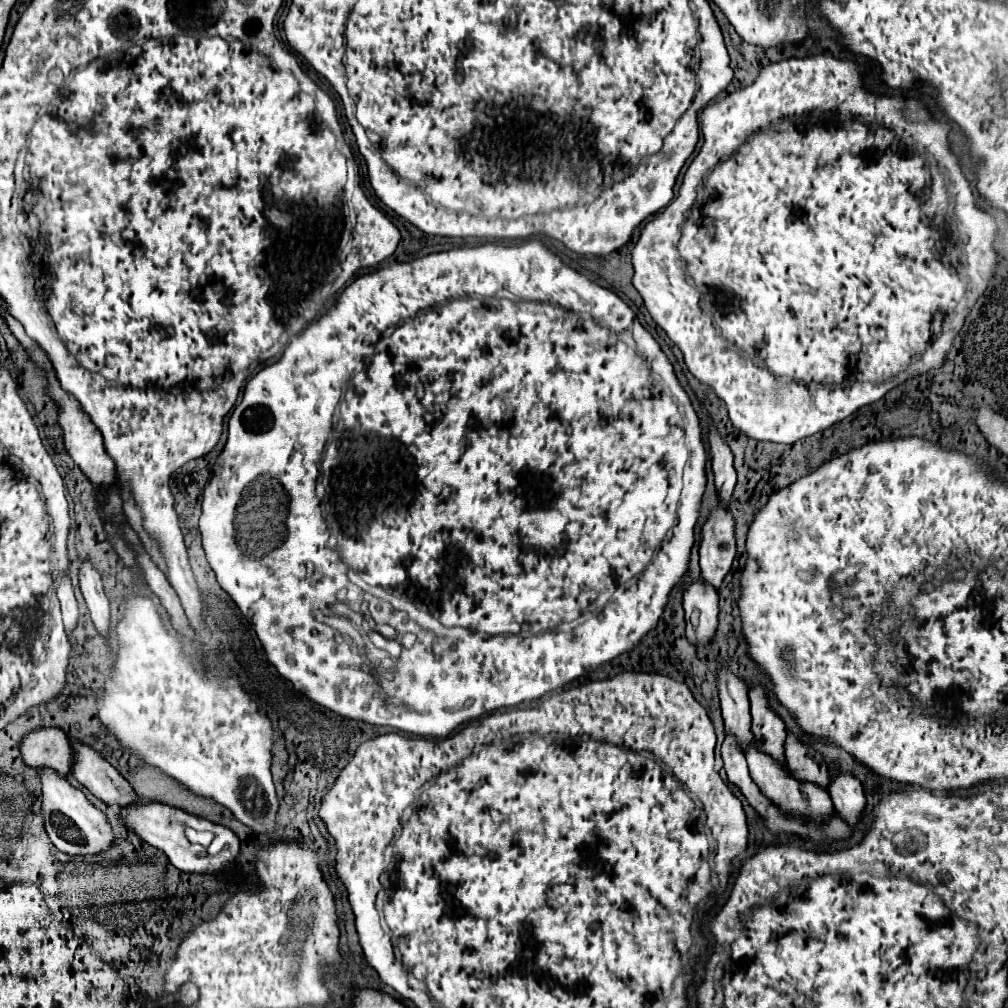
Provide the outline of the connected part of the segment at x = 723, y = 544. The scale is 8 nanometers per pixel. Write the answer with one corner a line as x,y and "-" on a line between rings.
714,508
708,522
702,528
700,544
700,568
706,584
714,584
718,590
724,576
730,572
736,556
734,518
724,508

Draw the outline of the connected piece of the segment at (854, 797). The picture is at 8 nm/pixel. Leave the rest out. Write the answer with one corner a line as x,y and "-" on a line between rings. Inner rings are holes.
838,774
830,784
830,798
836,814
850,826
856,826
866,808
866,796
862,784
850,774

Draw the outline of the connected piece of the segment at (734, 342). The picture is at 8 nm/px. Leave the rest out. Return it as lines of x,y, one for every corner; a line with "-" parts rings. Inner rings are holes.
834,56
788,58
788,60
780,60
780,62
774,62
774,64
768,64
766,68
762,68
760,74
756,76
756,80
754,80
750,86
740,88
740,90
728,94
726,98
708,104
708,106
704,108
704,112
702,112
702,134
704,134
704,144
702,144
700,152
696,154
696,158
692,160
692,164
688,166
678,196
672,200
666,208
662,208
660,212
656,212
656,214
644,224
644,228
640,230
640,236
638,236
636,244
634,244
634,248
632,248
632,264
634,264
634,278
632,278
632,284
634,284
634,288
640,292
644,304
646,304
646,308
648,308
648,312
650,312
650,316
652,316
654,322
668,334
668,338
670,338
672,342
678,344
678,348
680,348
682,354
684,354
684,362
686,362
688,370
690,370
702,384
710,386
710,388
714,390
714,394
724,402
732,426
734,426
736,430
740,430
742,434
746,434
748,438
752,438
752,440
760,440
760,442
778,442
778,444
794,444
796,440
802,440
802,438
806,438
806,436
812,436
812,434
816,434
816,432
822,432
822,430
830,428
832,424
844,420
846,416
850,416
850,414
856,412
858,408
862,408
862,406
866,406
866,404
872,404
872,402
880,400
888,390
892,390
894,386
902,384
904,380
914,378
914,376
920,376
920,374
926,374
926,372
932,370
932,368
940,368
940,366
946,362
946,356
948,356
948,352
950,352
950,348
952,348
952,344
954,344
956,334
958,334
960,328
964,326
969,309
984,295
988,282
990,282
990,278
996,274
996,266
998,266
998,262
1000,262
1000,256
998,256
998,250
996,250
996,236
998,236
996,220
994,220
988,212
980,210
980,208
976,206
976,202
974,202
974,194
972,194
972,188
970,188
970,180
968,180
968,176
964,174
964,170
962,170
962,166
960,166
956,154
954,154
949,147
948,135
951,126
947,122
932,118
932,114
926,110
924,102
920,102
920,100
916,100
916,98
904,98
904,96
900,96
900,94
892,94
892,96
888,96
888,94
886,94
886,96
882,96
882,94
872,94
870,90
864,88
864,74
866,74
866,70
868,70
868,64
858,64
858,62
854,62
854,60
842,60
842,58
834,58
-
946,188
948,188
950,194
954,196
954,204
956,204
956,208
954,208
954,216
956,216
956,218
950,216
949,221
948,210
946,210
946,208
948,208
948,204
946,204
946,200
948,200
-
700,190
704,190
704,192
708,194
708,200
706,200
706,204
704,204
704,208
708,208
708,212
698,212
700,218
696,220
696,218
690,218
690,216
692,216
692,210
694,210
694,206
696,206
696,200
698,200
698,192
700,192
-
676,224
680,224
682,230
684,230
684,228
692,228
692,230
686,230
686,236
682,236
682,230
680,230
680,240
678,240
678,244
676,244
-
680,266
684,268
684,272
688,272
690,286
684,286
684,284
682,284
682,268
680,268
-
698,286
724,286
724,288
728,288
728,292
732,292
732,296
736,296
736,304
734,304
732,312
726,312
726,316
722,316
720,330
716,330
714,324
712,324
712,320
708,320
708,318
702,314
702,310
700,310
700,294
698,294
698,290
694,290
694,288
698,288

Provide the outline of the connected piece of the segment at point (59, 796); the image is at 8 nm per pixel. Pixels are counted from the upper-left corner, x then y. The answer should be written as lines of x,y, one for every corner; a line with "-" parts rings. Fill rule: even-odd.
40,768
38,770
42,778
42,814
44,814
44,824
46,832
52,840
52,844
68,854
68,856
98,856
112,846
116,846
116,836
112,832
112,826
106,818
104,812
100,812
94,804
88,802
88,798
82,794
82,790
76,790
66,778
58,776
50,768

